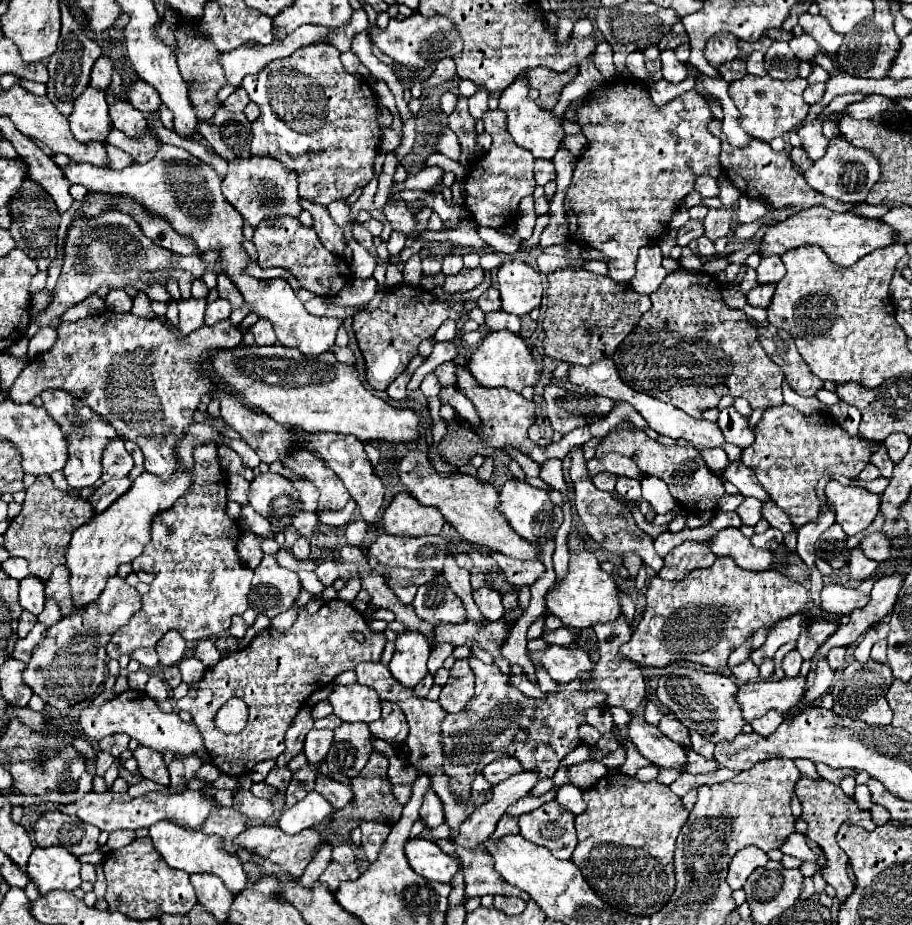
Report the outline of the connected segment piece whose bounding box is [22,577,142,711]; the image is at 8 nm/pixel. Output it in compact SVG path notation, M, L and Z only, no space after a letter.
M112 577L96 603L72 617L64 617L52 629L46 629L44 639L32 651L24 671L24 685L44 699L50 707L64 711L74 703L92 699L106 681L106 645L116 629L126 625L130 617L142 607L140 595L122 577Z

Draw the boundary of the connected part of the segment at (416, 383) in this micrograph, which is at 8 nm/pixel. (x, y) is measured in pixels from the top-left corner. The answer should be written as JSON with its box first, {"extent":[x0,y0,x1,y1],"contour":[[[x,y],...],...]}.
{"extent":[408,343,462,391],"contour":[[[436,343],[434,345],[434,351],[432,355],[416,369],[416,373],[412,375],[410,383],[408,383],[408,391],[416,391],[424,379],[426,373],[434,371],[438,365],[442,363],[448,363],[448,361],[454,361],[458,355],[462,353],[462,349],[456,345],[456,343]]]}

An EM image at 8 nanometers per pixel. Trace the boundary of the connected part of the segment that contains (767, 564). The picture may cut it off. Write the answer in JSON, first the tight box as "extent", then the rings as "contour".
{"extent":[706,527,776,571],"contour":[[[726,527],[718,531],[712,539],[706,541],[716,557],[732,557],[738,567],[750,571],[772,569],[776,557],[768,549],[756,549],[748,537],[742,535],[736,527]]]}

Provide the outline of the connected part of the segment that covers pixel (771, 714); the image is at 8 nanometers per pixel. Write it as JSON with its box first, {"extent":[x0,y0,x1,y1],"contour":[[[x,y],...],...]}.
{"extent":[750,711,784,735],"contour":[[[768,711],[764,717],[760,717],[760,719],[756,719],[756,721],[752,721],[750,725],[752,725],[752,729],[754,729],[754,733],[758,733],[758,735],[770,735],[772,731],[776,731],[778,729],[778,725],[784,721],[784,717],[778,713],[778,711]]]}

